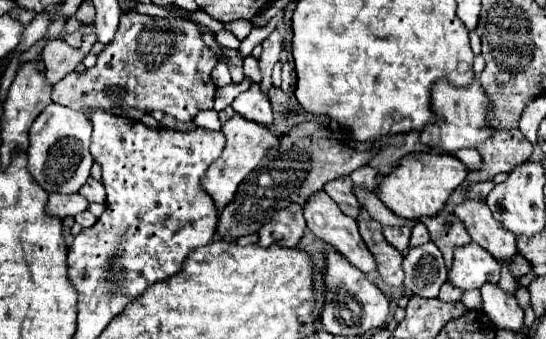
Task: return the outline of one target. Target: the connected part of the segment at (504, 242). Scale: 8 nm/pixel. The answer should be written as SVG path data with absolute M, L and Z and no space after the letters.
M465 200L455 208L455 216L465 224L473 242L483 246L495 260L499 260L501 280L497 286L507 294L515 294L519 288L519 280L513 278L513 272L509 270L509 262L517 254L515 236L509 230L501 228L501 224L491 218L491 210L481 202Z

